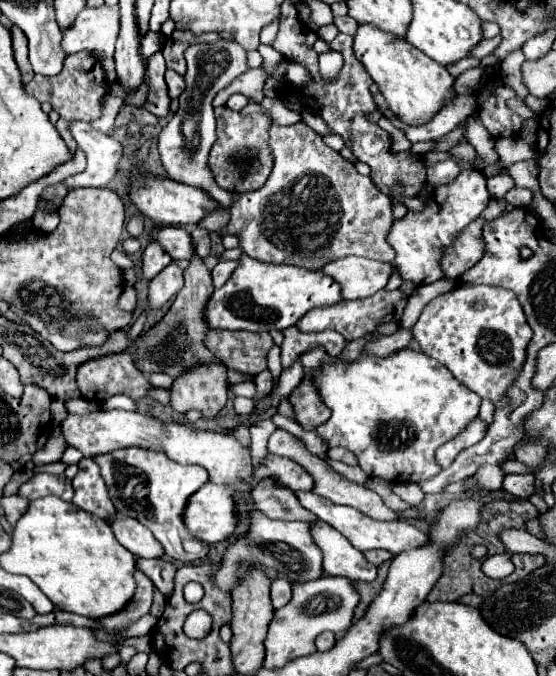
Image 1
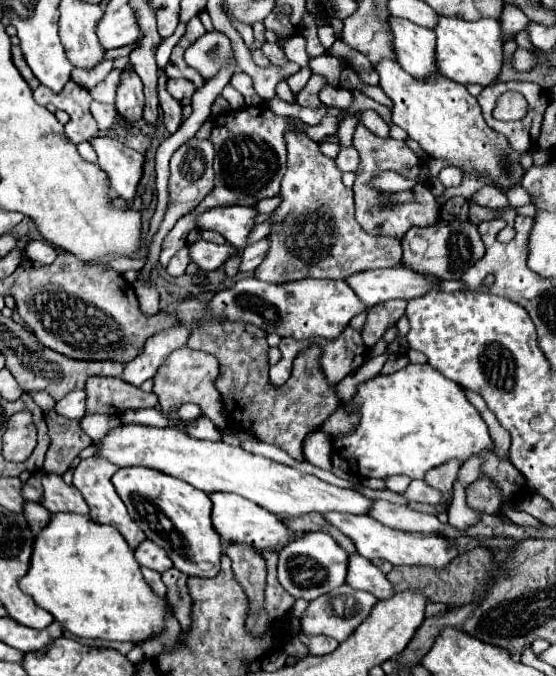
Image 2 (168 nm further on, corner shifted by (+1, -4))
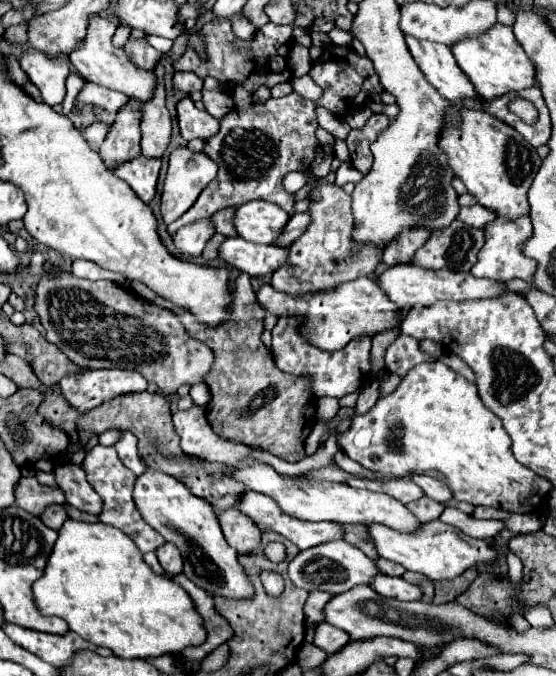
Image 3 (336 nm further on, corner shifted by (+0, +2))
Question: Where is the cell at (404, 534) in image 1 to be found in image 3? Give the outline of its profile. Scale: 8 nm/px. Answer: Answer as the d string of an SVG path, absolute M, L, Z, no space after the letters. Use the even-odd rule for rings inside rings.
M440 520L422 524L422 528L416 534L402 534L402 532L396 532L382 524L372 524L372 526L368 526L368 530L370 530L370 536L374 538L376 550L380 552L382 558L392 560L392 562L404 566L406 570L418 572L434 582L452 580L472 566L494 564L498 560L498 552L490 544L486 544L484 540L464 536L458 528L448 526Z

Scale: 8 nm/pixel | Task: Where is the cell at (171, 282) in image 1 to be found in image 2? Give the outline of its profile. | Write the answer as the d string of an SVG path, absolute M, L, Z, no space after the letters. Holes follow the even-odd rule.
M181 248L169 262L167 266L167 274L177 278L177 276L183 276L185 274L185 268L187 268L187 248Z

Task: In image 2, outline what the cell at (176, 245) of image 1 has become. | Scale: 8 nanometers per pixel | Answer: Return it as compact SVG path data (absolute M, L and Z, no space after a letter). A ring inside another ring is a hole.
M205 240L189 242L187 248L189 248L189 254L191 254L191 262L195 262L203 270L219 268L235 252L235 248L231 244L217 246L213 242L205 242Z

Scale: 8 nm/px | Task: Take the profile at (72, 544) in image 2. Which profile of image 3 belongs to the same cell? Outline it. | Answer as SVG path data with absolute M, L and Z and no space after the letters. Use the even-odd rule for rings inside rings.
M66 520L58 532L56 546L48 558L44 576L32 586L36 604L44 616L58 616L70 624L70 630L80 634L84 640L110 648L118 658L158 658L164 654L180 654L186 646L204 644L204 620L196 612L192 598L184 588L176 586L166 574L154 574L142 560L142 552L132 540L114 526L108 524L86 524Z

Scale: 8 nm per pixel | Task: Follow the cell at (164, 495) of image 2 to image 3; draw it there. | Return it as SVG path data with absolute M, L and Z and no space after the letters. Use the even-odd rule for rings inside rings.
M148 468L138 476L134 486L134 502L142 518L160 532L166 542L172 542L184 558L184 574L212 596L224 596L230 600L246 600L254 596L252 582L248 580L242 564L238 564L238 552L228 546L220 530L212 504L190 494L190 490L176 478Z

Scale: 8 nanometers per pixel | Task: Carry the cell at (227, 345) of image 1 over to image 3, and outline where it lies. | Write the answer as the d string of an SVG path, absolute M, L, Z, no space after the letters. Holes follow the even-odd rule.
M240 274L232 296L232 318L218 328L204 328L182 308L170 308L170 312L174 310L174 314L178 314L190 338L204 342L214 352L214 364L204 378L212 396L206 406L206 420L224 440L266 450L286 462L298 462L306 456L304 442L316 424L314 396L308 388L310 382L280 372L270 350L262 344L260 334L264 330L264 308L246 304L258 302L248 274Z

